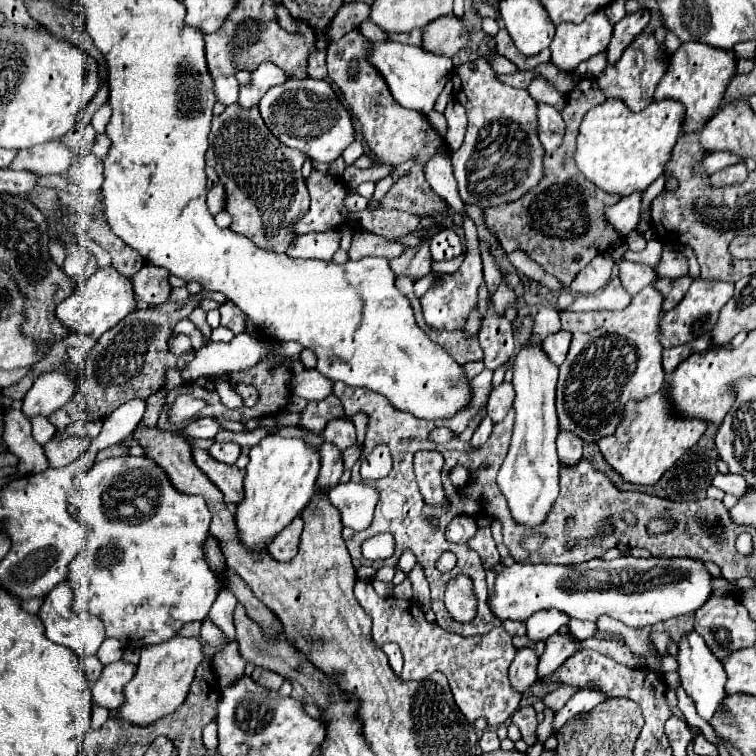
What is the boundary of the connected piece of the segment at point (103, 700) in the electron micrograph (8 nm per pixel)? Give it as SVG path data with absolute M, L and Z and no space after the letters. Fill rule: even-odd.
M115 661L105 665L99 681L93 685L93 703L103 705L107 709L121 707L125 703L123 687L135 675L135 665L125 661Z

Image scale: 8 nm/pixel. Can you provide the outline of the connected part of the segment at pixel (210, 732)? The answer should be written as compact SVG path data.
M211 719L211 723L203 729L203 743L207 749L217 747L217 721L215 719Z

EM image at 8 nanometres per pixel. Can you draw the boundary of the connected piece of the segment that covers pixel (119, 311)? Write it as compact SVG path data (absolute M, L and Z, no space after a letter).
M109 265L93 273L79 289L75 287L75 291L63 303L59 303L57 315L71 333L101 337L105 331L115 327L125 315L129 315L135 309L137 309L137 297L131 279L121 275L113 265Z

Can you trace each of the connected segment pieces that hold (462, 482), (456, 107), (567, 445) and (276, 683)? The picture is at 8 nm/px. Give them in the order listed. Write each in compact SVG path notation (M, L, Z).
M456 465L449 474L449 477L457 489L463 488L469 481L469 471L461 465Z
M449 99L445 107L445 119L447 119L447 133L445 133L445 143L451 147L451 151L457 151L463 143L465 129L467 129L467 115L465 107L457 103L455 99Z
M559 431L557 451L561 463L571 465L575 463L575 459L581 459L583 455L583 441L579 439L579 435L575 435L575 431Z
M255 667L255 671L253 671L253 675L251 675L255 681L259 681L259 685L263 685L263 687L267 687L267 689L271 689L271 691L277 691L281 685L283 685L283 677L281 675L277 675L277 673L273 673L273 671L267 671L267 669L263 669L263 667Z

